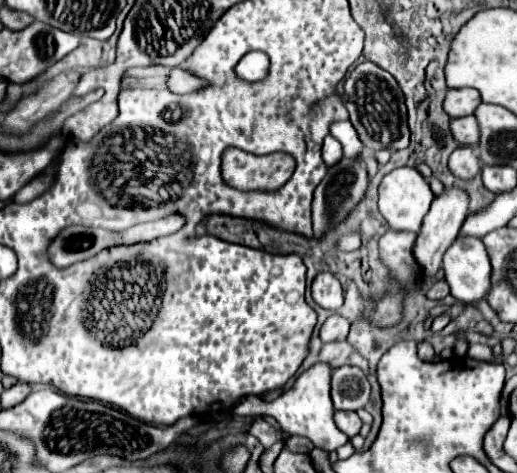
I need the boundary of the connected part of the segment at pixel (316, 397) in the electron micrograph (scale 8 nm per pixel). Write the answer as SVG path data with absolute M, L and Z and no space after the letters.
M314 364L304 374L300 374L290 390L272 402L256 400L256 396L246 396L236 402L236 414L240 416L274 416L286 436L304 436L312 440L316 448L334 452L348 442L348 436L334 424L334 406L330 398L330 376L332 368L328 364Z

